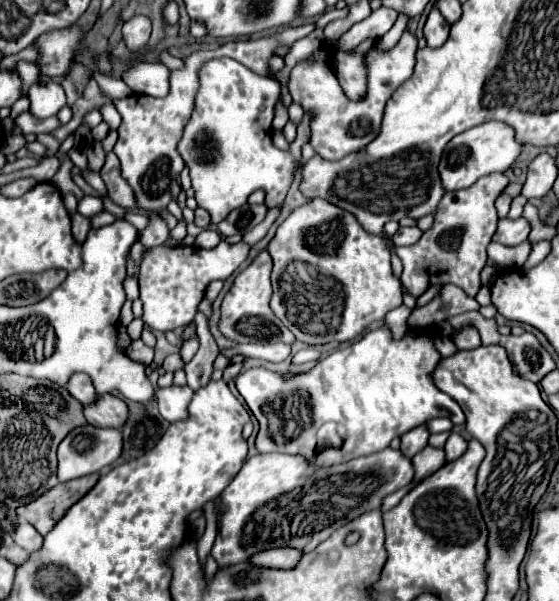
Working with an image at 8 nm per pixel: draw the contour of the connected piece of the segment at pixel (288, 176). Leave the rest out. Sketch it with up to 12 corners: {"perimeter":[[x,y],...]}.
{"perimeter":[[204,63],[178,151],[212,223],[256,189],[284,201],[310,139],[304,111],[272,145],[280,85]]}

